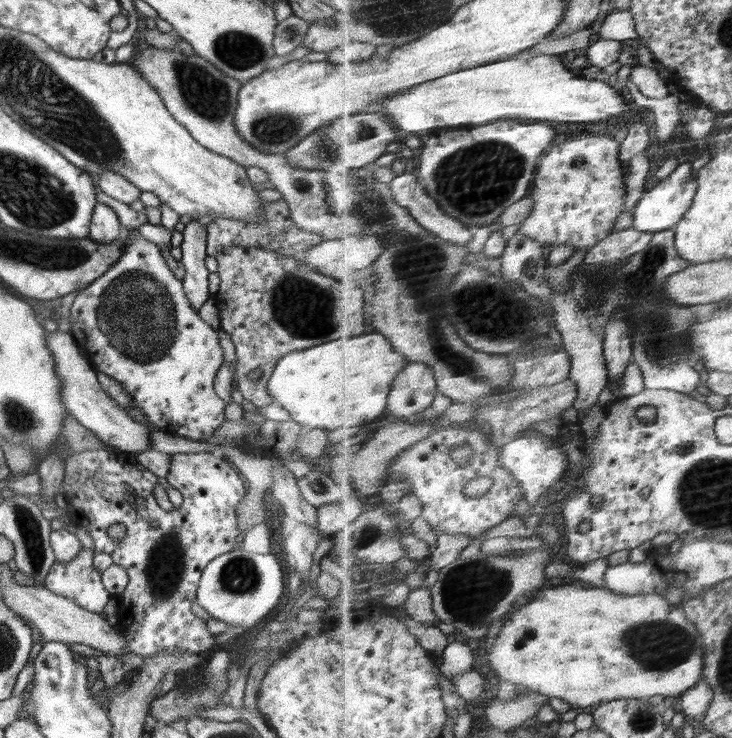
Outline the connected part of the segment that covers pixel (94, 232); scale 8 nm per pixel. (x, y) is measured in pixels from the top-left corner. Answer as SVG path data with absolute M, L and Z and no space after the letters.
M97 202L89 226L89 237L100 244L110 244L122 234L123 228L117 212Z

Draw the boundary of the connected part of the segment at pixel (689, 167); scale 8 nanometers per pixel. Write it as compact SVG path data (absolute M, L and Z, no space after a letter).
M682 163L653 189L644 192L634 208L634 226L642 232L658 232L676 227L688 214L699 191L699 177L693 163Z

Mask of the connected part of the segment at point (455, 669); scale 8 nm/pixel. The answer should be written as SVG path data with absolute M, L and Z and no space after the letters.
M462 638L448 644L442 654L444 663L441 672L451 679L474 670L472 666L476 664L476 656L472 649L473 643Z

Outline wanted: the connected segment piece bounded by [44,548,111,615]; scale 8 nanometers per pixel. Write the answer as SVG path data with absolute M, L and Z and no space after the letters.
M83 548L70 562L55 562L46 575L44 586L100 615L111 601L111 594L103 587L101 572L94 568L93 553L92 549Z

